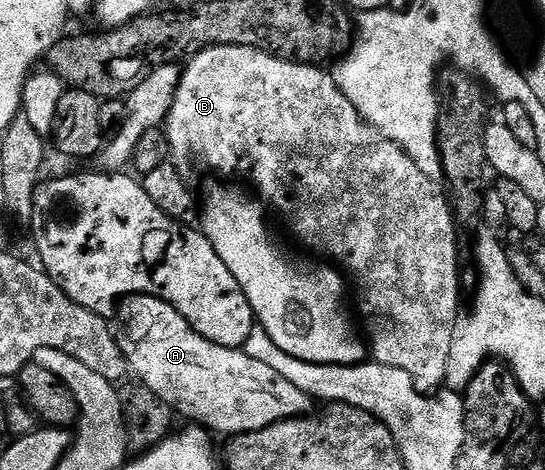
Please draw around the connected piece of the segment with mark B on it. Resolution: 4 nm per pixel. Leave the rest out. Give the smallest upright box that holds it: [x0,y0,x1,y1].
[162,45,461,392]

